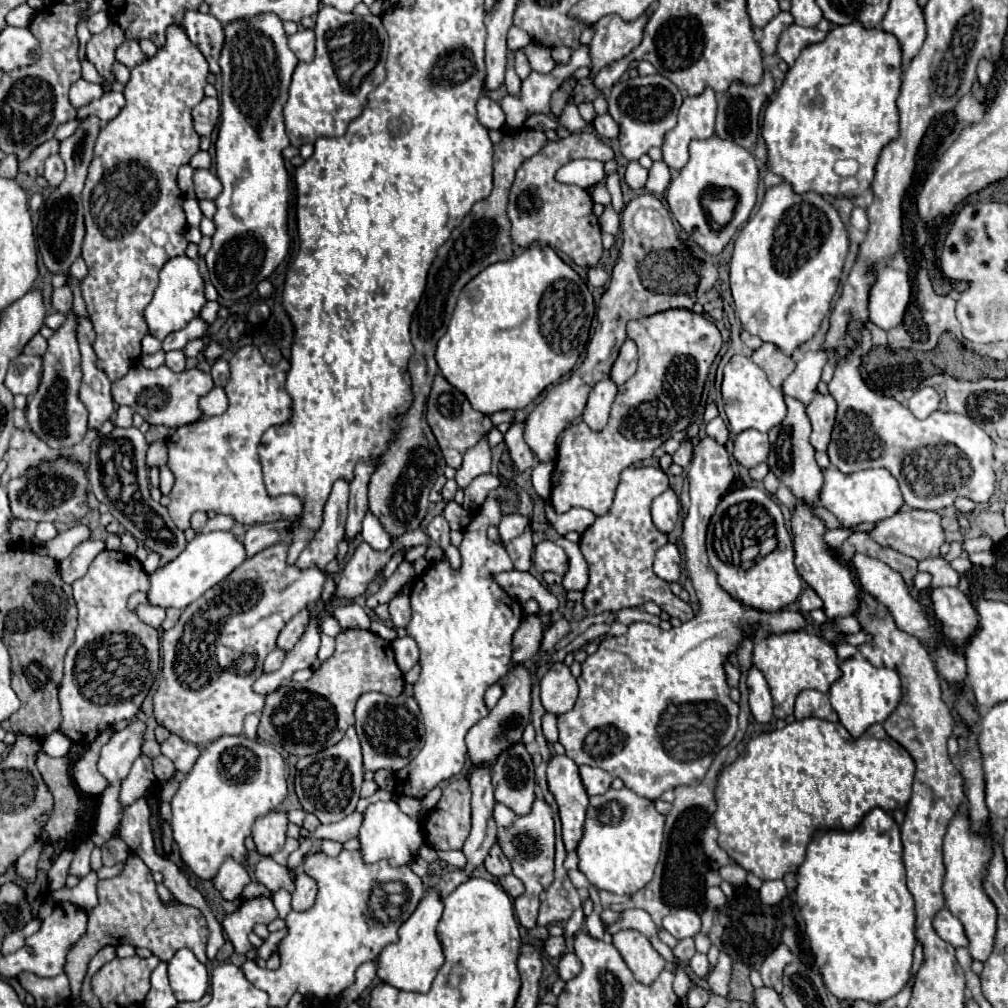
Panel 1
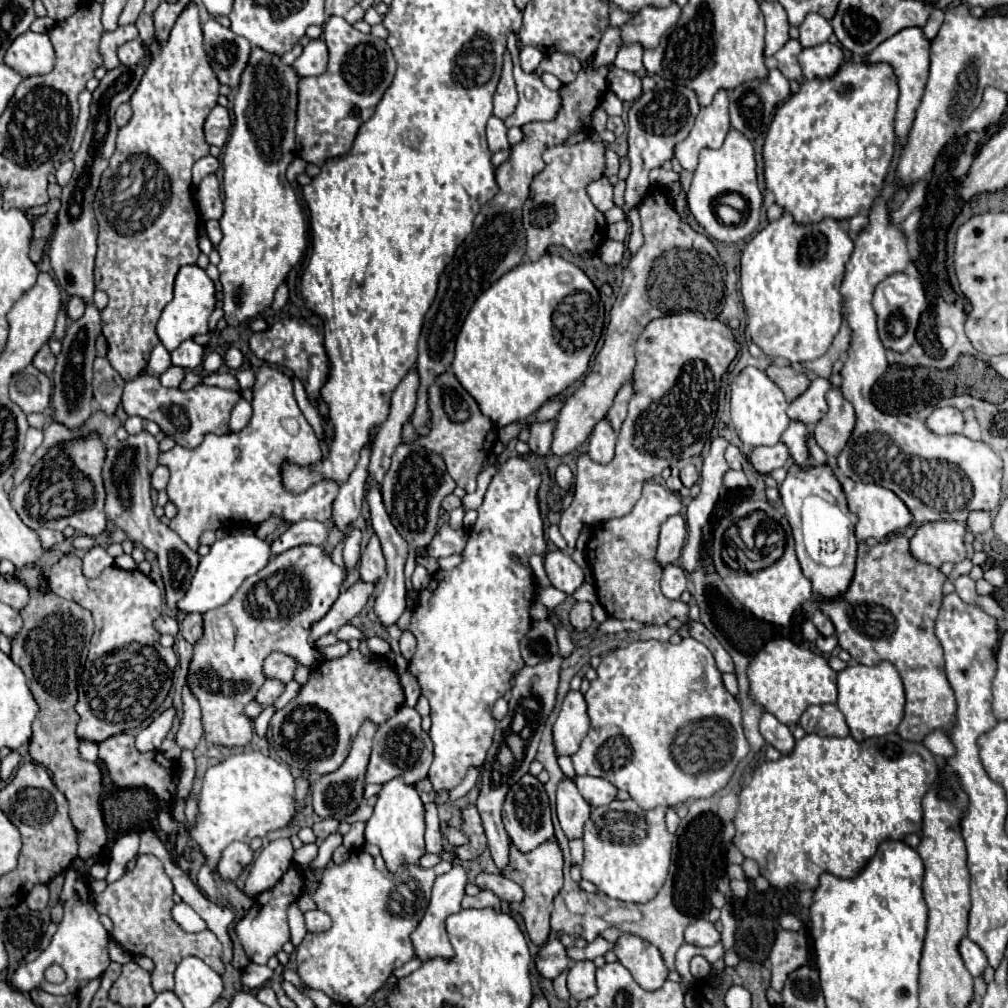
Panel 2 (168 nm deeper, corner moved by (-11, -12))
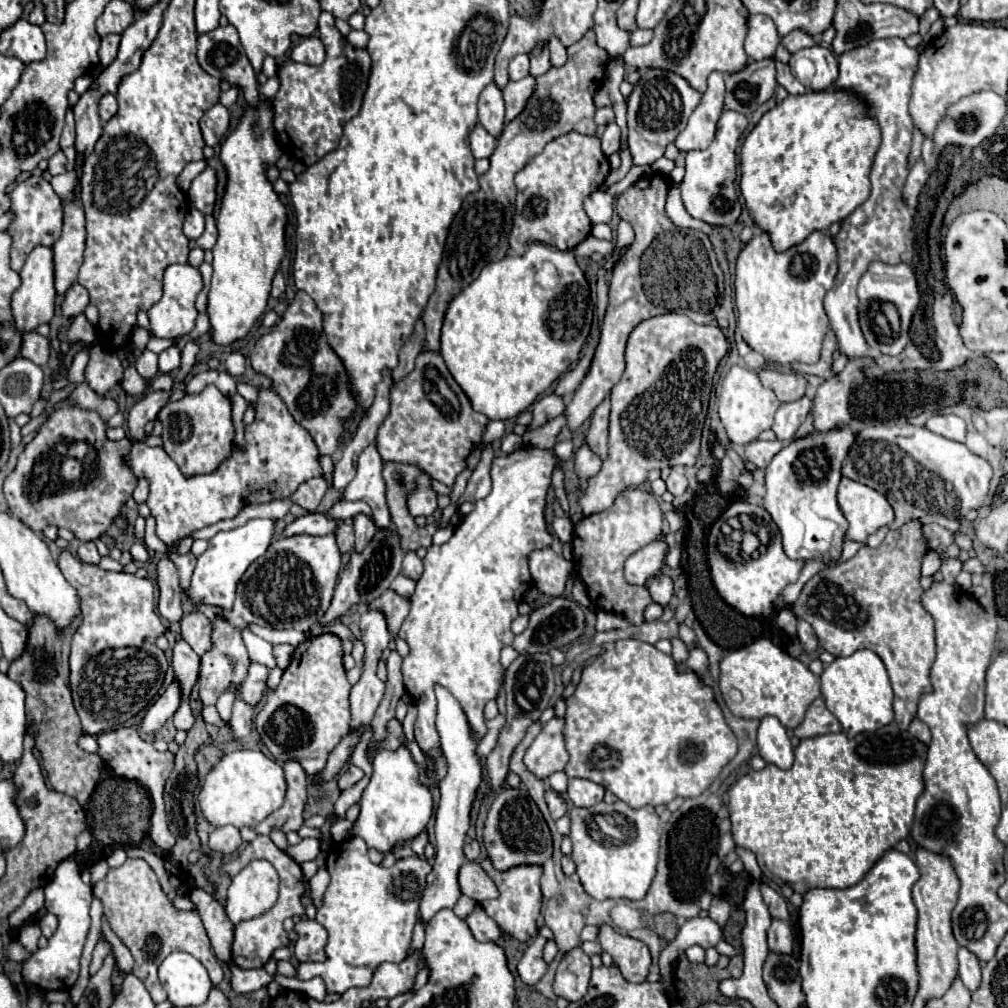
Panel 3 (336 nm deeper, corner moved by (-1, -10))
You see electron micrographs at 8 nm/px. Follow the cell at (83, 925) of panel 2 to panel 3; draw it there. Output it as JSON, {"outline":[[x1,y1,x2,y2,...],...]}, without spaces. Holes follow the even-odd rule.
{"outline":[[62,860,54,872,52,882,44,888,46,892,46,908,48,912,56,914,60,924,56,934,48,940,48,946,34,952,32,958,24,964,22,976,24,982,34,982,42,990,70,990,80,972,80,956,90,928,90,902,92,902,92,888,80,880,80,868,76,860]]}

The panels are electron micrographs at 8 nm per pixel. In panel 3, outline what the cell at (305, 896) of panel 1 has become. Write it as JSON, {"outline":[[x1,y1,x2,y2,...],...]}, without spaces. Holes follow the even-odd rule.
{"outline":[[306,916,294,928,298,932,298,942,294,946,294,956,298,962,324,962,324,946,328,940,326,930]]}

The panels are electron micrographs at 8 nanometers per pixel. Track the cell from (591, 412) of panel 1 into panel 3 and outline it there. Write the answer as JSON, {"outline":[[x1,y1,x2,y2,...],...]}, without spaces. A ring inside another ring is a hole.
{"outline":[[582,446,576,452,576,474,580,480,588,480,596,476,600,472,600,466,602,466,602,460,588,446]]}

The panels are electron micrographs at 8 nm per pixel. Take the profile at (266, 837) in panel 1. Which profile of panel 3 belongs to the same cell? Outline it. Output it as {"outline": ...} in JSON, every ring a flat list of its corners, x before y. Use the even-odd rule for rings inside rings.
{"outline":[[266,860,250,862,232,878,226,898,226,914,232,924,252,920,268,912,278,900,278,872]]}

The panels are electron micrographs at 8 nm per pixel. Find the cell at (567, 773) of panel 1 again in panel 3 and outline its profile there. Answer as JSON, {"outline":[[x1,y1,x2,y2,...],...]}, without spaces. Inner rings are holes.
{"outline":[[546,790,546,794,544,794,544,800,546,800,546,804,548,804,548,808,550,808,550,814,552,814,552,818,554,818,554,820,562,818,562,816,568,812,564,798,562,798,560,794,556,794,554,790]]}

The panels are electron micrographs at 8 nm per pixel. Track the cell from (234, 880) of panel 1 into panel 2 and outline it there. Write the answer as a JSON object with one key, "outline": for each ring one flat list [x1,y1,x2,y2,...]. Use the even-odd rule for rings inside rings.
{"outline":[[234,842,224,850,222,860,218,862,218,874,224,880,236,884,236,880,242,874,244,866,248,866,252,862,252,858,254,858,254,852,252,852,252,848,248,844]]}

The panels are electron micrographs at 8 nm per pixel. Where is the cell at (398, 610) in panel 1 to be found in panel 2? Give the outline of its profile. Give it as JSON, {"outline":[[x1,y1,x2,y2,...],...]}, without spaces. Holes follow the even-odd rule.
{"outline":[[404,630,402,636,400,636,400,652,402,652,402,656,406,660,410,660,414,650,416,650,416,638,414,638,414,634,410,630]]}

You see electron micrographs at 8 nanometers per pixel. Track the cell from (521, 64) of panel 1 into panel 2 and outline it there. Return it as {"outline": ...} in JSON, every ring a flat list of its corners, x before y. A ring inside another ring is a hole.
{"outline":[[556,52,556,54,544,58,540,62,538,70,534,70,534,74,540,78,544,72,552,72,554,76,558,76,558,80,562,84,568,84,568,82,572,82,578,76,578,70,582,70,582,64,578,66,578,60,574,56]]}

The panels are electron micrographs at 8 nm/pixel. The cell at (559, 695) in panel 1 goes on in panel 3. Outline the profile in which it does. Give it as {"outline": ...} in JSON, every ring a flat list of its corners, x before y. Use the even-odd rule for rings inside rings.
{"outline":[[552,718,550,722,546,722,538,738,524,754,524,766,538,780,546,780,554,772,564,770,568,762,568,750,564,744,562,728,564,728,564,720,560,718]]}

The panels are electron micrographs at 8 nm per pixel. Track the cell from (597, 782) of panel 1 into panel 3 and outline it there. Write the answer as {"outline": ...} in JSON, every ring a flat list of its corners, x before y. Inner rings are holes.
{"outline":[[568,778,568,798,574,802,574,806,580,808,592,808,594,804,602,802,604,788,592,780,582,778]]}

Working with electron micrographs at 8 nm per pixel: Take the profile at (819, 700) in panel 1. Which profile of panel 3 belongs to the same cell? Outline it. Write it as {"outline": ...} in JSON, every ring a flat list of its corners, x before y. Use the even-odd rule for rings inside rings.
{"outline":[[816,698,804,716,804,722,794,730,794,734,800,740,804,740,804,738,820,736,820,734,830,734,830,732,842,732,842,726,834,718,834,714,828,712,824,700]]}

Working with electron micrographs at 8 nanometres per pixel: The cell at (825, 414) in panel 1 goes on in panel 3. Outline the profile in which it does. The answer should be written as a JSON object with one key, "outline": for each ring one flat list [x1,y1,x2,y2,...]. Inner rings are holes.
{"outline":[[864,356,860,360,848,360,846,368,840,374,826,380,818,388,818,394,812,406,816,432,826,432,850,422,850,412,848,412,850,386,860,376,872,374,874,366,876,366,876,360,870,356]]}

